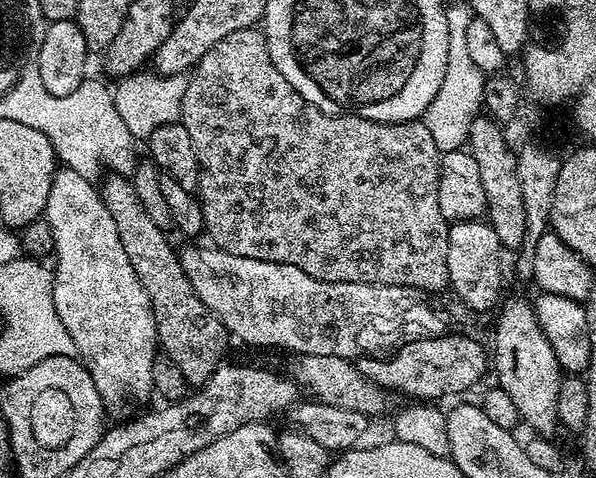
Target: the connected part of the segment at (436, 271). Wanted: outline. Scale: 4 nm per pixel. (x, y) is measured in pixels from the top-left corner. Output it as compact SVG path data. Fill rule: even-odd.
M252 28L229 32L225 40L213 44L213 48L209 48L209 52L201 56L201 60L187 78L181 121L185 128L189 128L189 137L193 140L193 148L199 161L197 197L203 206L203 225L206 233L211 233L210 241L218 249L233 256L245 256L249 260L288 262L301 268L301 272L309 272L309 276L326 282L401 284L426 290L432 296L438 295L438 290L448 289L449 223L445 216L441 216L441 208L437 208L437 180L441 153L423 120L378 122L346 112L332 114L309 104L309 100L305 100L305 96L301 96L301 92L297 92L297 88L293 88L293 84L289 84L285 76L281 76L277 64L273 64L273 56L269 56L267 38L262 29Z

